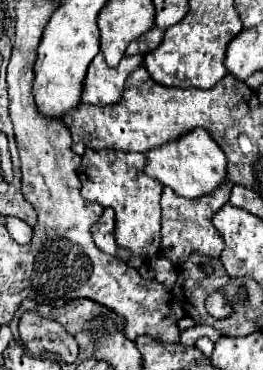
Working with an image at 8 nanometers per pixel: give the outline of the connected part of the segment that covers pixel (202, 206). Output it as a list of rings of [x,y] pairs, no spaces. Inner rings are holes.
[[[224,181],[224,185],[220,185],[220,189],[216,189],[216,193],[210,193],[208,197],[186,199],[186,197],[178,197],[172,189],[164,187],[162,201],[160,201],[162,205],[162,251],[176,265],[182,265],[190,257],[192,251],[198,251],[208,257],[218,257],[224,251],[224,239],[212,225],[212,217],[224,203],[228,203],[230,191],[232,191],[232,185]]]

